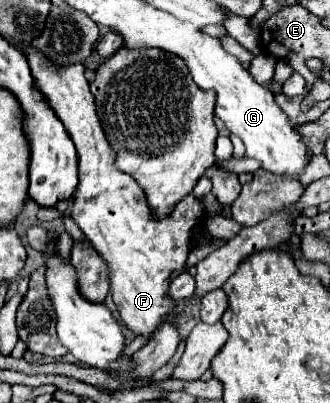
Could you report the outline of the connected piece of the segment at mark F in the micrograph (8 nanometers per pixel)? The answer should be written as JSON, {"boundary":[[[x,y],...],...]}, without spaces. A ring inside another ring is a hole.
{"boundary":[[[28,48],[26,58],[34,78],[36,90],[44,94],[50,108],[64,124],[78,152],[78,190],[72,204],[72,220],[82,228],[92,248],[102,254],[108,276],[110,292],[118,306],[124,324],[134,334],[150,336],[162,322],[166,312],[172,312],[174,300],[166,296],[170,274],[184,270],[190,252],[192,234],[202,226],[204,206],[194,196],[186,196],[166,220],[152,220],[144,190],[138,182],[116,168],[116,154],[106,142],[100,118],[96,114],[94,96],[88,90],[82,64],[58,66],[52,64],[40,50]]]}

